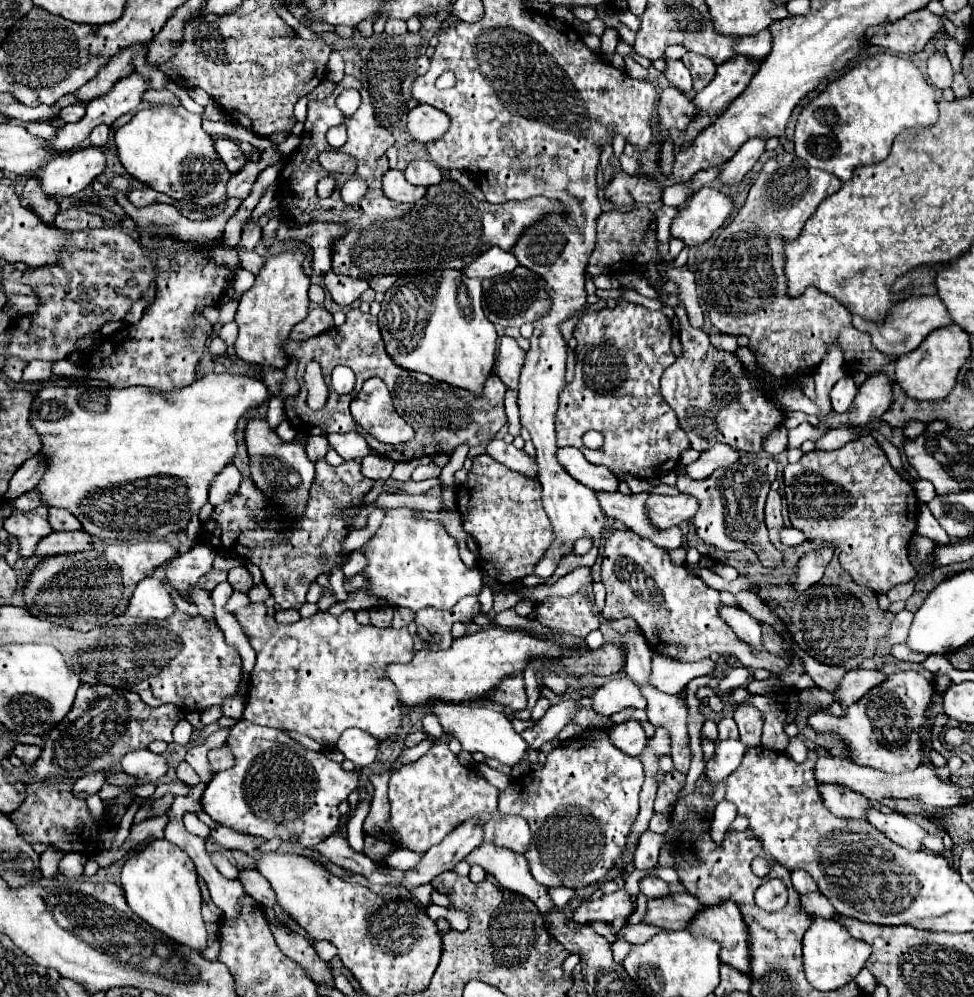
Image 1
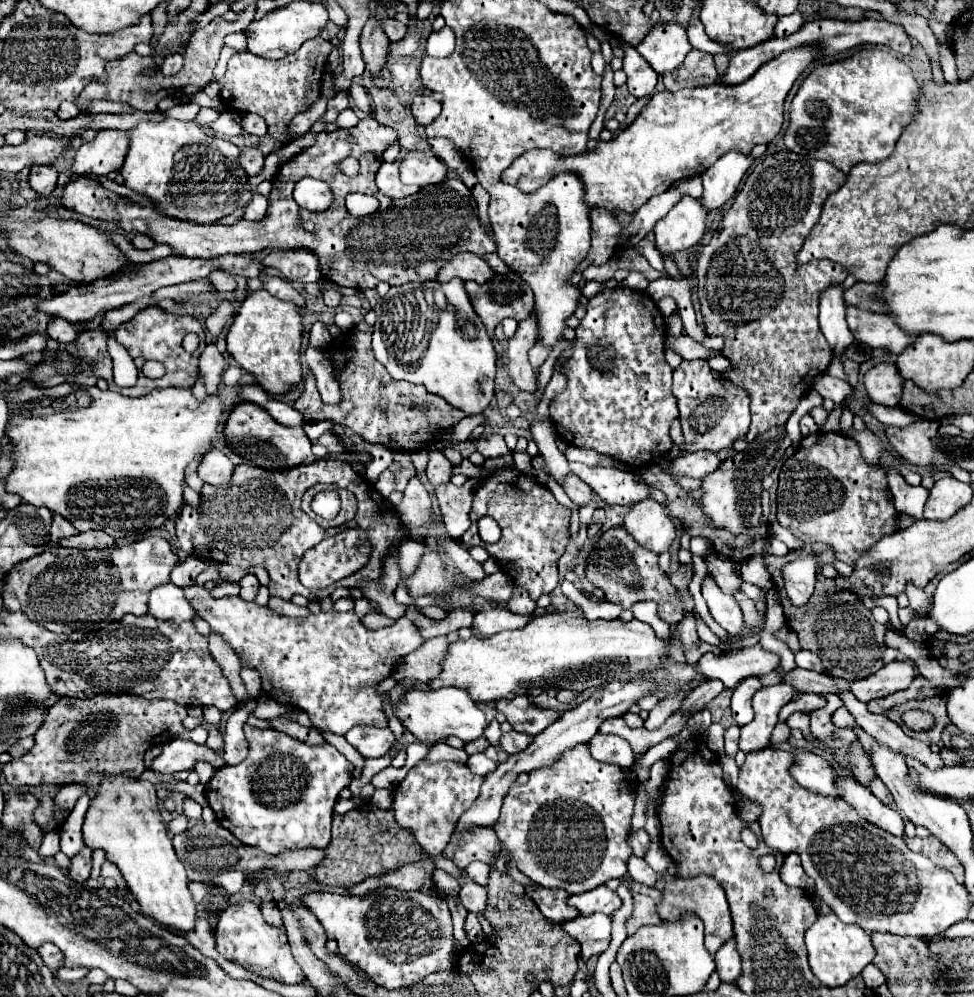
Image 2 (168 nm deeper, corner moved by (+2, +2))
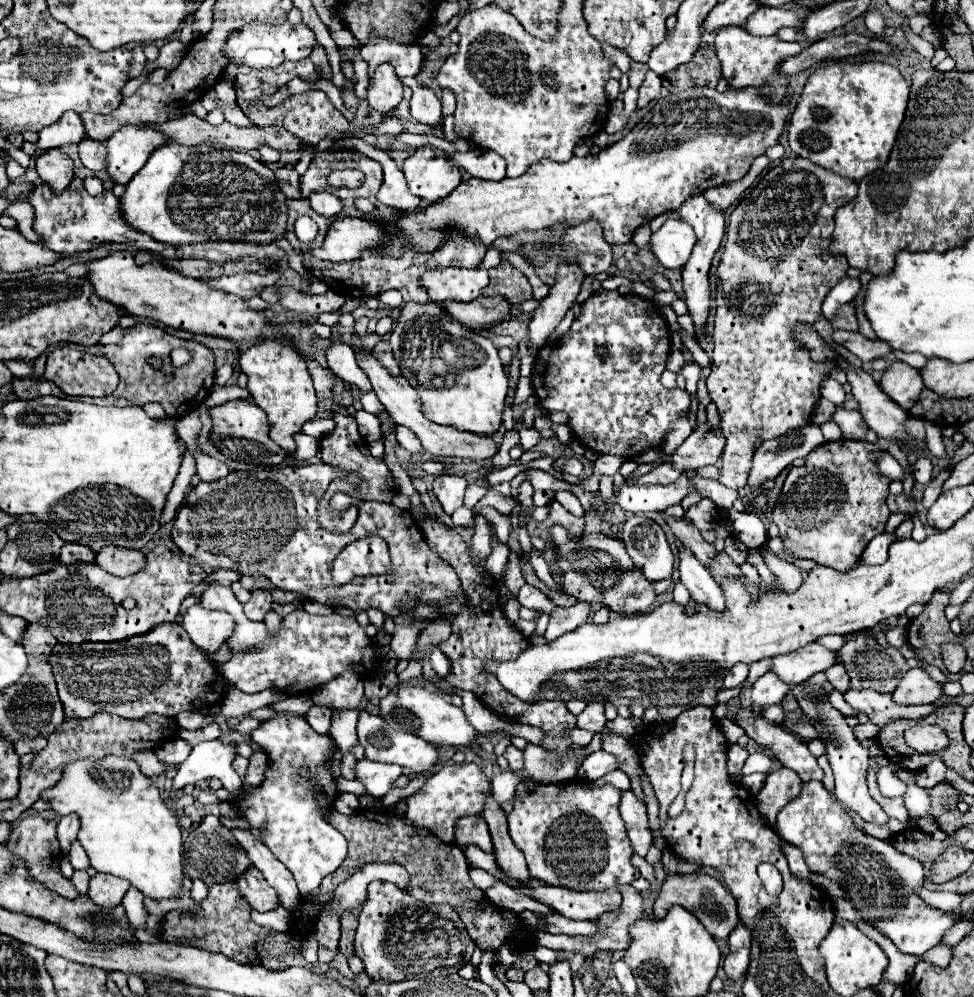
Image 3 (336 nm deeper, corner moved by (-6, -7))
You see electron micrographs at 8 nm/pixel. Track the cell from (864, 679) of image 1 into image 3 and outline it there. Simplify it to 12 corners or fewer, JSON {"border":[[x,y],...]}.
{"border":[[911,668],[893,692],[897,704],[933,704],[943,684]]}

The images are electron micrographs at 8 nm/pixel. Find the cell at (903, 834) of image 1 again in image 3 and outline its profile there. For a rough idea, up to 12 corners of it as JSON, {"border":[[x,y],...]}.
{"border":[[821,674],[793,688],[825,742],[835,796],[863,820],[889,816],[867,790],[869,750],[827,696]]}

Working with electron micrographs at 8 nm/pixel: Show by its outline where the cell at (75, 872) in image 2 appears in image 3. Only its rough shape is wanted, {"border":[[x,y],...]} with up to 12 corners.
{"border":[[111,874],[89,882],[89,898],[101,908],[119,906],[129,882]]}

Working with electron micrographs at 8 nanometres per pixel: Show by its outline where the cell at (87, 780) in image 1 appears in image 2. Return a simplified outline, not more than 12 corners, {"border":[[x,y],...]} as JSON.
{"border":[[79,783],[63,785],[55,795],[59,807],[73,809],[77,799],[87,791]]}

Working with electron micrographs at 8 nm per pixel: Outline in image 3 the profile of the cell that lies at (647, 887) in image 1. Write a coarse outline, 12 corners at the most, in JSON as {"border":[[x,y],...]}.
{"border":[[631,856],[631,864],[641,872],[643,878],[655,882],[653,866],[637,856]]}

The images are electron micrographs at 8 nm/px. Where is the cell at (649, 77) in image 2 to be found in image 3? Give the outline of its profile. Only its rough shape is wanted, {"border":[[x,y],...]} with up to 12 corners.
{"border":[[647,72],[637,108],[647,106],[661,92],[661,78]]}

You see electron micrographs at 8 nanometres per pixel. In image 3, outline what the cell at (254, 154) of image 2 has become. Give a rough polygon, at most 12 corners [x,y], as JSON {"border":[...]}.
{"border":[[295,168],[275,170],[279,188],[291,200],[301,198]]}

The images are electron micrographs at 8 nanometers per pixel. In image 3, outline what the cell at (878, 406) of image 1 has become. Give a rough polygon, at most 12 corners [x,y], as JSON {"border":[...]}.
{"border":[[893,362],[881,388],[909,410],[923,390],[919,370]]}

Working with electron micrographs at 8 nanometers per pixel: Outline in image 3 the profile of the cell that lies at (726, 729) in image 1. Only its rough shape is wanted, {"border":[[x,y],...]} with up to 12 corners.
{"border":[[739,744],[729,746],[727,770],[739,776],[749,752]]}

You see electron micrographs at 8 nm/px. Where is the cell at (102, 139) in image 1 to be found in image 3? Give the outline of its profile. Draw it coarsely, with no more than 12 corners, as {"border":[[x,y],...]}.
{"border":[[79,142],[79,158],[91,172],[105,170],[105,144]]}

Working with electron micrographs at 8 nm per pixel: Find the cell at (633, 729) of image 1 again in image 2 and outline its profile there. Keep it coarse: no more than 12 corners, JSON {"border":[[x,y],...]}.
{"border":[[597,733],[591,755],[625,769],[635,763],[631,745],[619,735]]}

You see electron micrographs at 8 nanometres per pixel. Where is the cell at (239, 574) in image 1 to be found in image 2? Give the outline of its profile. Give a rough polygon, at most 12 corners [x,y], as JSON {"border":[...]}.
{"border":[[247,575],[239,581],[239,597],[253,601],[259,589],[255,575]]}

